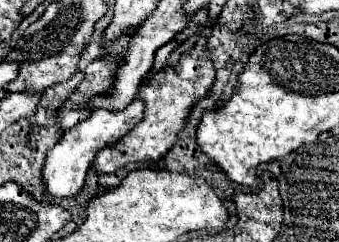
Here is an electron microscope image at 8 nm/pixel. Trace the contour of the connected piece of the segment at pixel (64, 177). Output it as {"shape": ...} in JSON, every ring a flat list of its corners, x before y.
{"shape":[[136,97,122,113,106,113,106,109,94,109,90,117,64,131,62,139,48,151,44,167,42,167,42,185,44,193,52,197,74,197,84,187,84,173,90,169,94,155,108,145,120,141,140,119,144,117,144,105]]}

